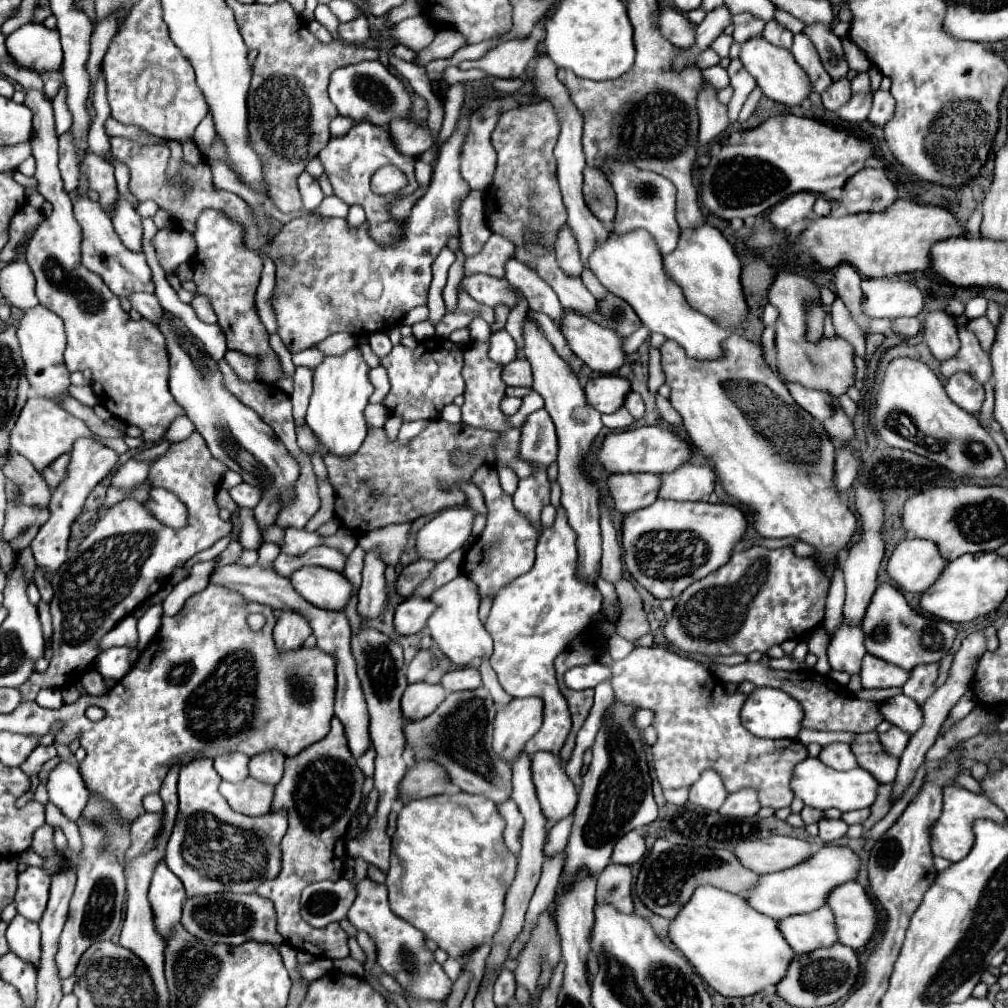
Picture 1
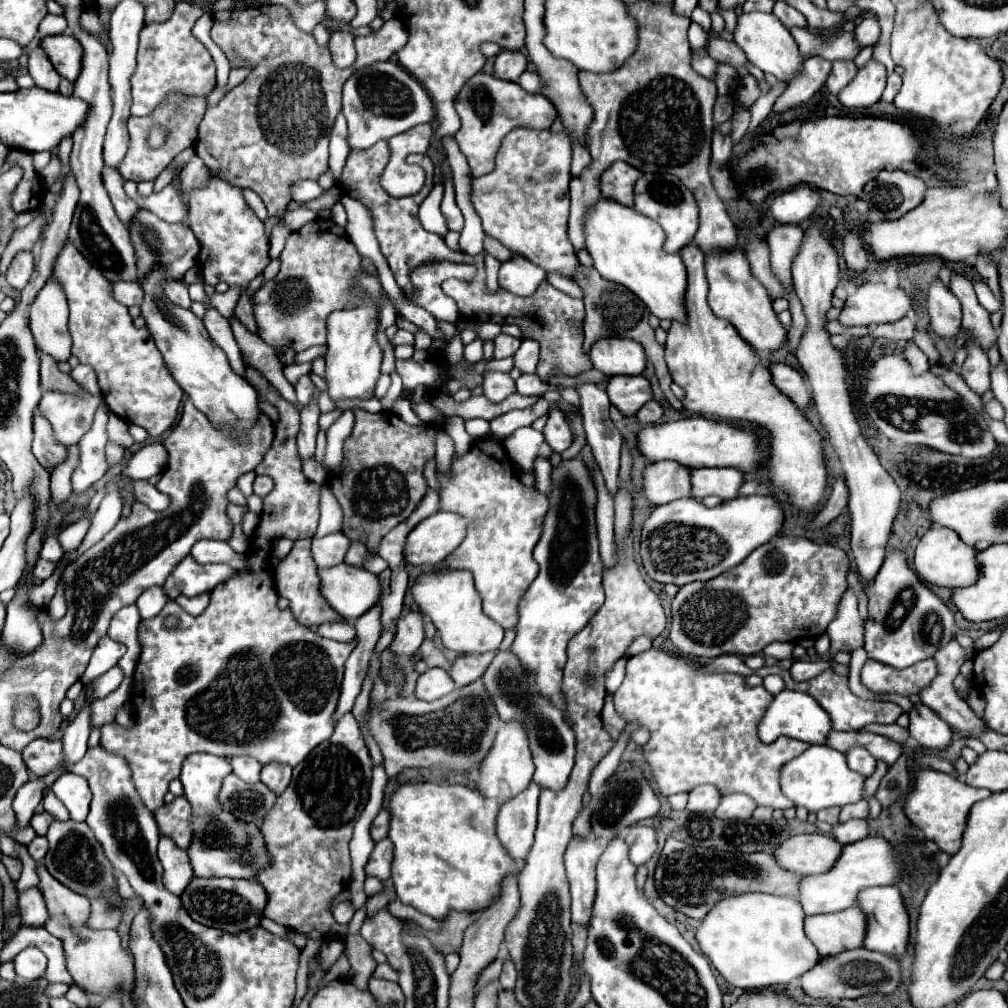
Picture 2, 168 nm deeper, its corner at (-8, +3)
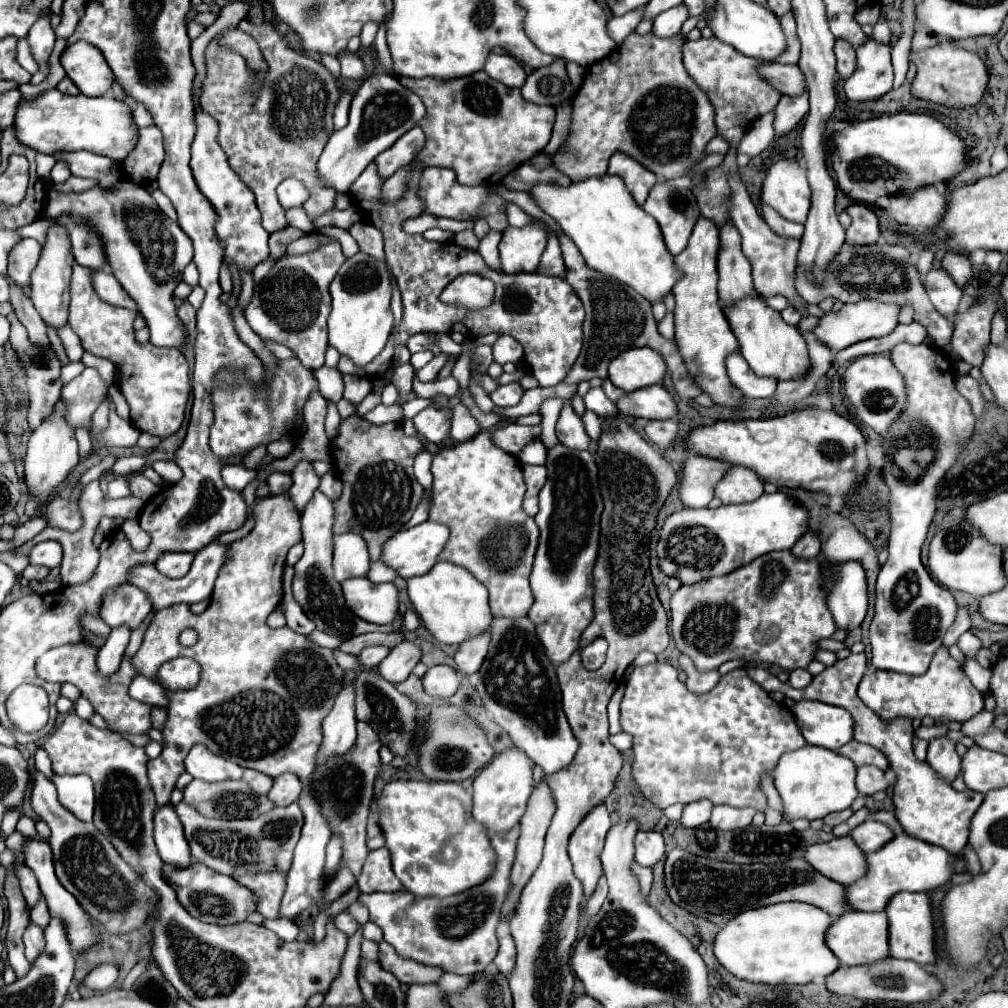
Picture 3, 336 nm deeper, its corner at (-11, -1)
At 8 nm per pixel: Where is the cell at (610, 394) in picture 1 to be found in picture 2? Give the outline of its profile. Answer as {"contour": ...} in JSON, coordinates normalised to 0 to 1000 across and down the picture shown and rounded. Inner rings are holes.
{"contour":[[[612,372],[602,378],[602,392],[618,412],[630,412],[642,398],[648,396],[646,382],[638,372]]]}

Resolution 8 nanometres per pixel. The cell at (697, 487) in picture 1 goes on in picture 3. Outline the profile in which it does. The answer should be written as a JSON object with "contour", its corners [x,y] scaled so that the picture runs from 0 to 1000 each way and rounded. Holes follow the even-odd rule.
{"contour":[[[726,463],[710,483],[710,493],[718,501],[724,499],[744,499],[758,489],[758,477],[752,475],[750,467],[740,463]]]}

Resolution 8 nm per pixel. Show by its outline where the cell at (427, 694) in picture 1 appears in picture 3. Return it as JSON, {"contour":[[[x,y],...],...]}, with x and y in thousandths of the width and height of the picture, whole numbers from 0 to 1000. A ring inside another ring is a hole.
{"contour":[[[431,660],[419,672],[419,678],[421,678],[421,686],[425,689],[444,693],[446,689],[452,688],[452,684],[456,680],[456,670],[454,670],[454,666],[450,666],[444,660]]]}

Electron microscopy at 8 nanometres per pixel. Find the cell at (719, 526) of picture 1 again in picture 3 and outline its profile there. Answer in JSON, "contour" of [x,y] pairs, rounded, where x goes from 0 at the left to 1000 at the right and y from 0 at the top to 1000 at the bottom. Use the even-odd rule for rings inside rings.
{"contour":[[[772,487],[756,491],[746,499],[736,501],[714,501],[712,505],[677,505],[667,509],[651,541],[653,561],[677,578],[690,578],[694,574],[720,570],[758,549],[772,545],[786,545],[788,539],[802,525],[802,505],[790,495]]]}

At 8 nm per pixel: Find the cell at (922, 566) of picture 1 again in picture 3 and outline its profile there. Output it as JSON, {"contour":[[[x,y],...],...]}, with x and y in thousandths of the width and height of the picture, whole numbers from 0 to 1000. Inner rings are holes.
{"contour":[[[954,519],[942,527],[931,527],[923,539],[921,563],[925,572],[942,586],[962,588],[968,594],[992,586],[998,580],[998,568],[994,561],[996,543],[978,539],[962,519]]]}

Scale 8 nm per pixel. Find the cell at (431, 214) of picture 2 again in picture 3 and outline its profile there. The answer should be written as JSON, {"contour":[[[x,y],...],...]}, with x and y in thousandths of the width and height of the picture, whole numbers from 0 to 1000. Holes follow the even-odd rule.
{"contour":[[[431,225],[431,227],[425,227],[425,229],[421,229],[421,231],[419,231],[419,235],[421,235],[423,239],[446,239],[446,237],[450,237],[450,231]]]}

